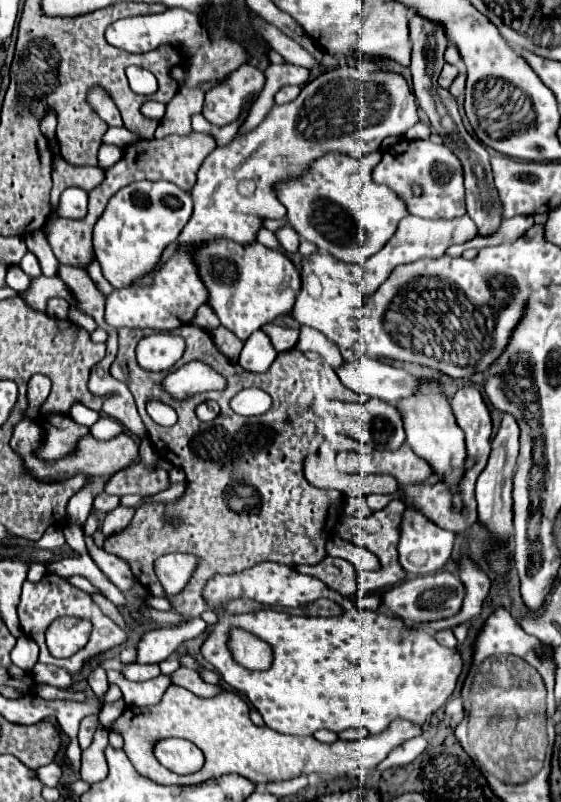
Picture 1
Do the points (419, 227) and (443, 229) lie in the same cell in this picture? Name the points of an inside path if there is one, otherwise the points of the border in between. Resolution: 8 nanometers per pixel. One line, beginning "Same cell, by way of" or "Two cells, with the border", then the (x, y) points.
Same cell, by way of (431, 224)

